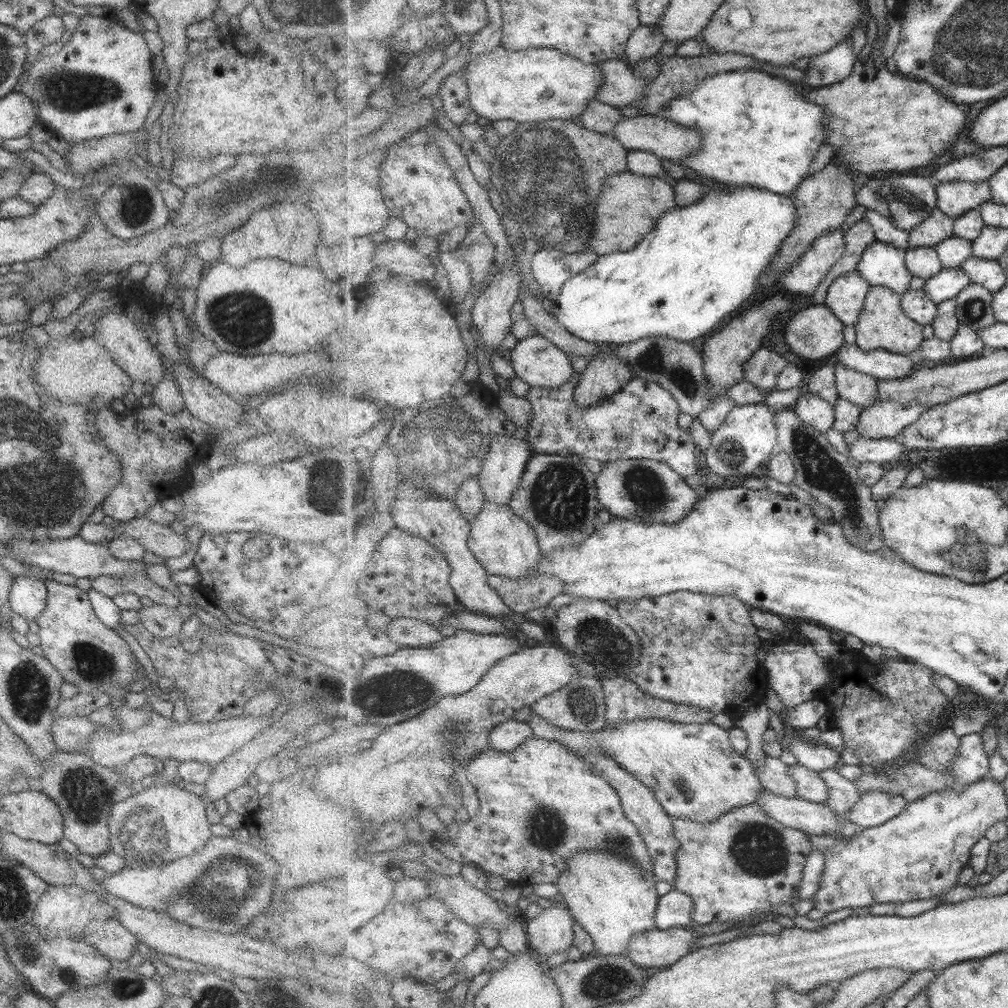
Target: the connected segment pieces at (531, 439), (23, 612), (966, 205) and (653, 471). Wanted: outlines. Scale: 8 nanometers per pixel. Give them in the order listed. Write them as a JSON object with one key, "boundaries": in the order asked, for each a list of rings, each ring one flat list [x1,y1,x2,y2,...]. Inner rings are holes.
{"boundaries":[[[581,374,557,388,530,387,527,399,532,404,532,419,528,424,527,440,535,453,565,456,583,454,583,424,581,424,581,406,576,401,574,391,579,384]],[[34,577,12,578,7,602,13,613,27,620,35,620,45,609,46,587,43,581]],[[953,181,939,184,936,189,938,190,938,203,937,206,951,218,959,218,966,212,973,209,978,209,984,202,992,200,991,185,989,182,969,183,963,181]],[[627,459,603,464,598,475,598,499,613,517,679,524,699,502,695,482,686,480,671,465,653,459]]]}

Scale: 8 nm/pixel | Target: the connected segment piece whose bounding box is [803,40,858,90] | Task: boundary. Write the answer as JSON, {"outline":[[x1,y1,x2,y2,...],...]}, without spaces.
{"outline":[[851,41,839,44,831,52,811,57,804,71,804,85,813,86,813,90,846,80,852,73,858,60,851,48]]}

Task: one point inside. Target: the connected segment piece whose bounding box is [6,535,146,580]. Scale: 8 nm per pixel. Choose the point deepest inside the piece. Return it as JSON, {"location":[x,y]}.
{"location":[73,556]}

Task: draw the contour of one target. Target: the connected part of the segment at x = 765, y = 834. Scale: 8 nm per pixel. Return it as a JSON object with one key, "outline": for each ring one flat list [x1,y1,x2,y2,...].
{"outline":[[756,802,746,807,728,810,723,816,702,823,689,817,671,817,673,835,679,841,675,853,677,861,675,888,688,894,694,902,693,925,703,929,717,929,741,925,739,918,758,912,767,912,773,906,791,903,797,899,797,889,803,880,803,866,813,852,812,836,788,828,771,818]]}

